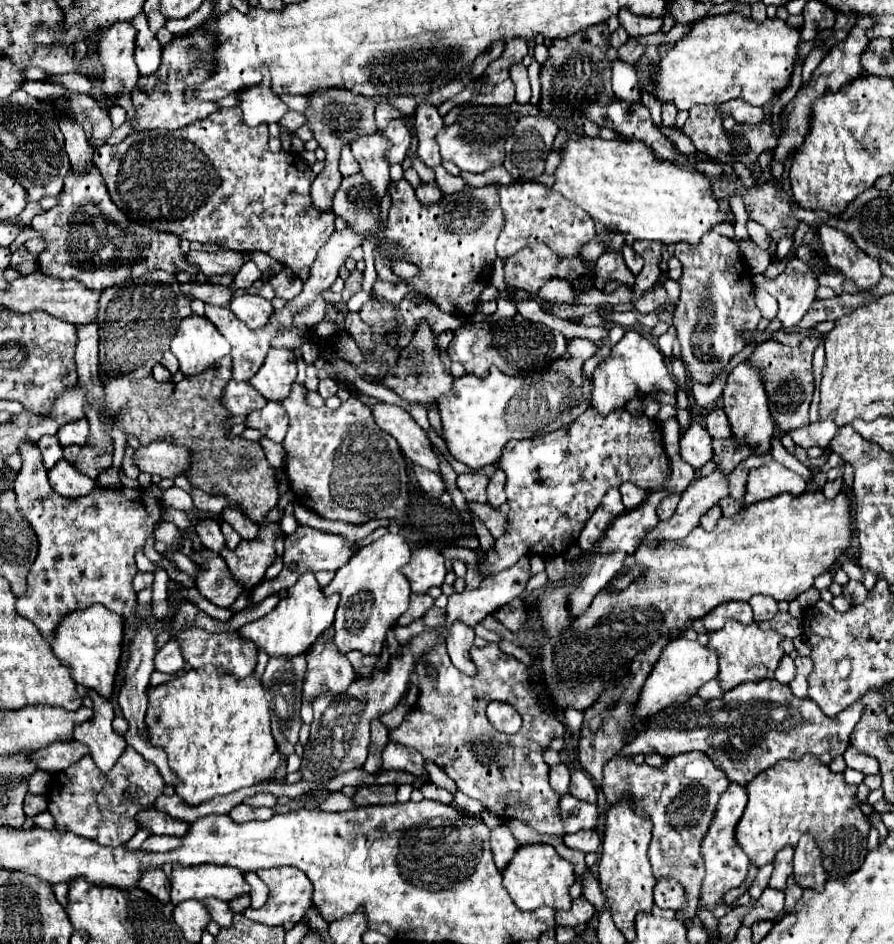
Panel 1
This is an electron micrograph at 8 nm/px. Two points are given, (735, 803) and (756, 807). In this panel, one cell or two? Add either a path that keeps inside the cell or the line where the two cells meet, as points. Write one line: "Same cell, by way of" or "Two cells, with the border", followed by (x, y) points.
Two cells, with the border (746, 787), (748, 802), (743, 816), (741, 816), (736, 827), (736, 841), (749, 857), (750, 863)

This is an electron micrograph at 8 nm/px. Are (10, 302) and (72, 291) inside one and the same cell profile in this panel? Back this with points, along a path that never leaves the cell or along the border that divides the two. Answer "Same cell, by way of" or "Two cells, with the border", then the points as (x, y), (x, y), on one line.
Same cell, by way of (30, 300)

